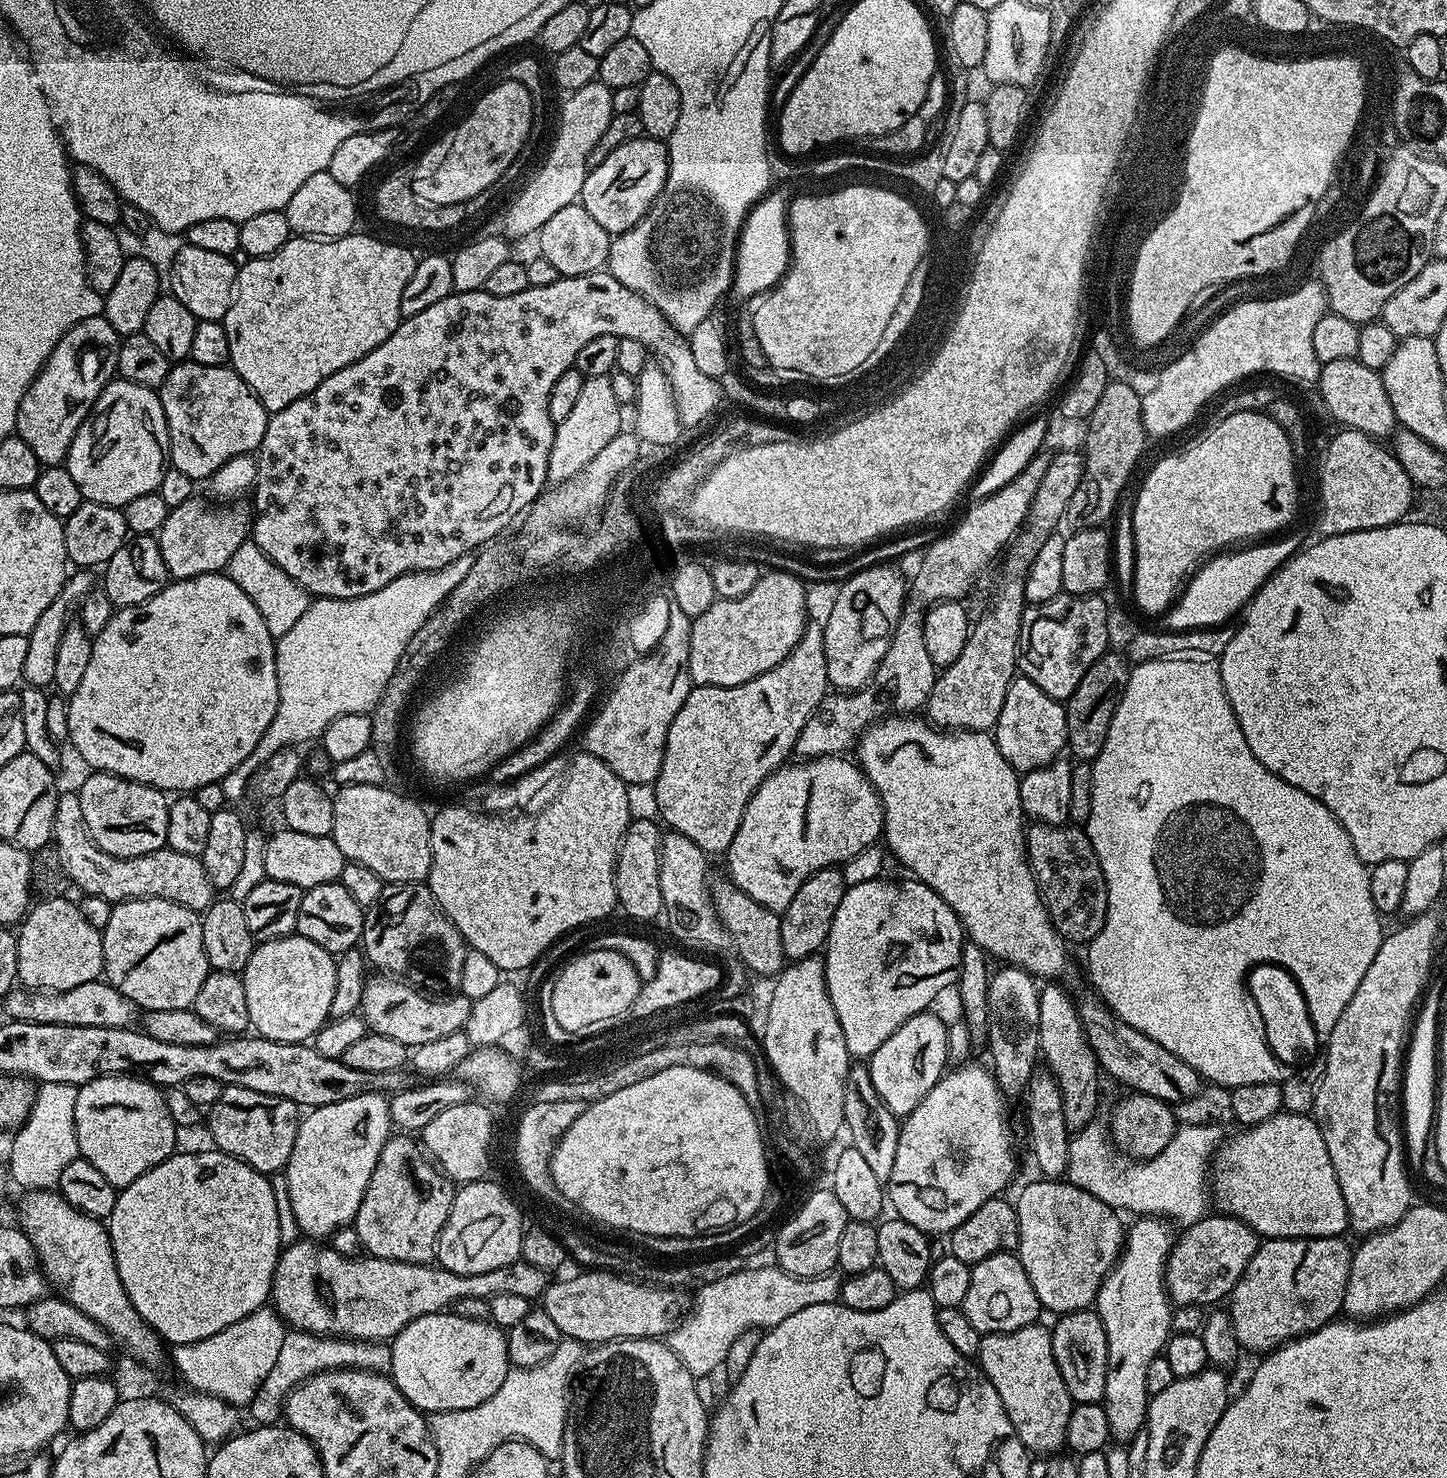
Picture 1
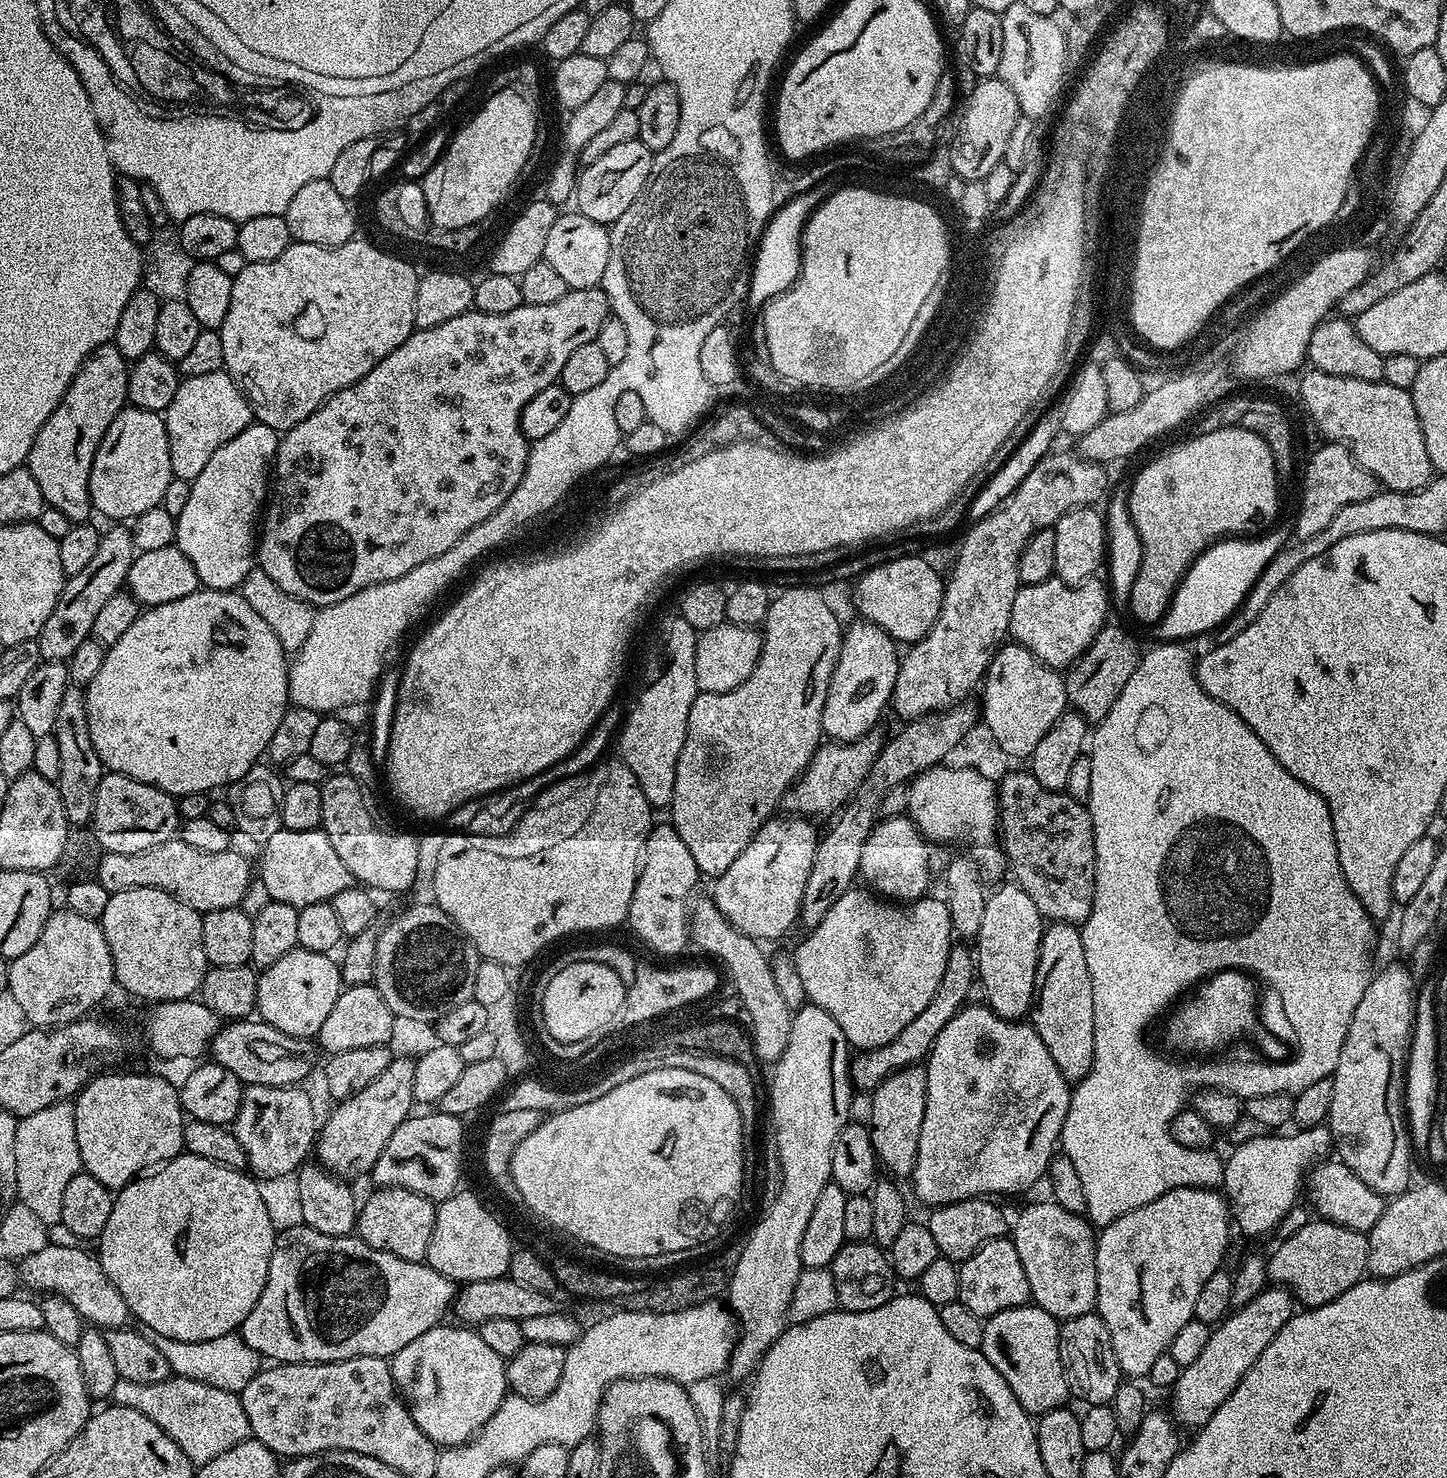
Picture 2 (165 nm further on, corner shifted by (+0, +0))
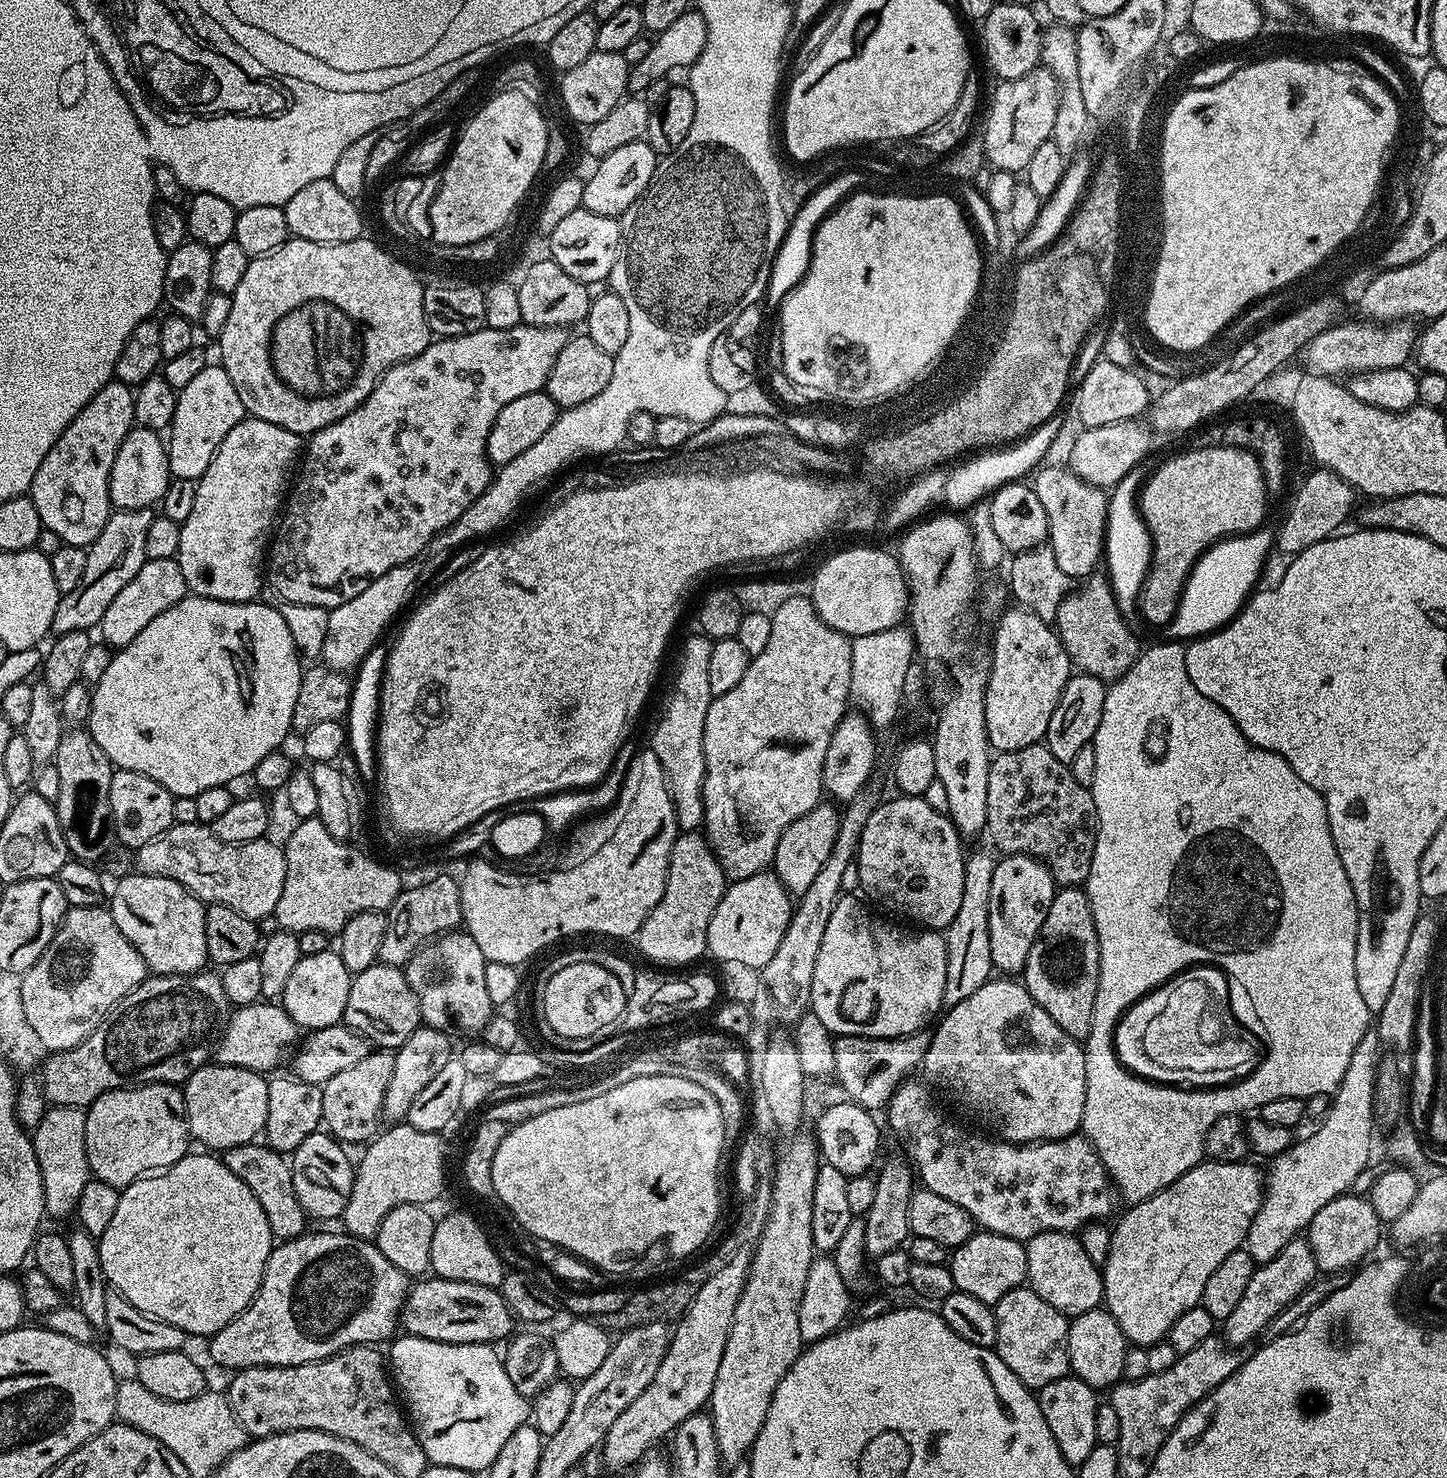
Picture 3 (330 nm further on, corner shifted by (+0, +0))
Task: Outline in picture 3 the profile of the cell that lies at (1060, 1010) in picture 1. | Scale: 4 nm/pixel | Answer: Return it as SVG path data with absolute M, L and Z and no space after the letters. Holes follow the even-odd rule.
M1061 887L1046 910L1046 922L1038 930L1022 973L1024 988L1062 1031L1077 1042L1092 1036L1094 998L1098 990L1100 947L1092 921L1092 907L1083 887Z

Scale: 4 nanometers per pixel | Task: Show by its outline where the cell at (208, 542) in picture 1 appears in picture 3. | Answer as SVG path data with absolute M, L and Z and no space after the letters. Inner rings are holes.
M145 560L142 570L138 570L138 574L134 574L134 578L126 582L126 587L117 594L114 602L106 606L106 614L102 614L98 625L98 632L104 635L101 636L103 643L116 650L126 647L134 642L134 638L138 638L138 634L142 634L149 622L154 622L154 618L162 614L162 610L170 610L170 606L174 606L186 595L189 595L186 578L182 578L182 566L177 560Z

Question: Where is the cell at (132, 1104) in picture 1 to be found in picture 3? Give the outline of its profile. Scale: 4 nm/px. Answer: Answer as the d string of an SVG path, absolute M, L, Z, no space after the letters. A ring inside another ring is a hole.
M142 1084L135 1088L115 1088L98 1097L85 1111L85 1148L91 1175L123 1190L140 1177L170 1167L189 1155L188 1122L184 1119L184 1094L175 1084Z

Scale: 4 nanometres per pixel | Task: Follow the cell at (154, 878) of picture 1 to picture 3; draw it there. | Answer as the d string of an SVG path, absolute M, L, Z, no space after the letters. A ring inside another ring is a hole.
M200 822L173 824L158 838L150 838L150 842L135 849L134 864L143 875L161 876L178 882L191 896L198 897L205 905L221 904L254 921L275 913L278 898L282 898L282 886L286 882L286 858L283 847L265 839L245 844L227 844L212 833L211 827Z

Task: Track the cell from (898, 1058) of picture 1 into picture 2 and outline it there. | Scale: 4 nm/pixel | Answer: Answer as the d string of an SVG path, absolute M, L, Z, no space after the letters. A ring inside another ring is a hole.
M920 1066L904 1068L892 1076L887 1076L870 1093L872 1100L872 1145L881 1169L889 1177L911 1177L914 1162L918 1154L918 1134L922 1134L922 1118L926 1114L926 1078L925 1069Z

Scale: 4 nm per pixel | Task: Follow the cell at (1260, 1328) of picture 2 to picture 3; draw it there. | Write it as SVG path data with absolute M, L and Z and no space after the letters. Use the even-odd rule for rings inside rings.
M1307 1239L1291 1240L1275 1258L1253 1271L1246 1294L1242 1294L1238 1306L1234 1306L1234 1311L1222 1322L1223 1339L1232 1346L1250 1343L1283 1308L1290 1307L1311 1286L1315 1276L1318 1276L1318 1269Z

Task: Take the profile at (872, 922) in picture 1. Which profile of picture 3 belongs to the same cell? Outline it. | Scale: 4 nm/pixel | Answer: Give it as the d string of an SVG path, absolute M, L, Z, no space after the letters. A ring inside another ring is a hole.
M848 894L841 895L834 906L834 914L830 914L830 922L826 922L826 934L822 934L822 946L818 946L818 962L814 962L814 978L810 986L812 1003L810 1011L816 1015L818 1022L826 1026L826 1030L833 1037L838 1036L869 1036L874 1038L886 1038L894 1040L898 1036L908 1036L911 1032L919 1032L925 1027L931 1012L939 1013L944 1008L944 991L946 990L946 946L943 935L936 930L916 930L920 932L907 932L880 916L872 916L872 912L860 900Z

